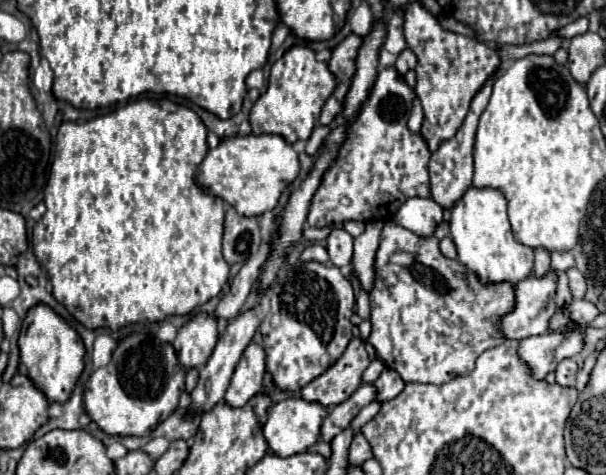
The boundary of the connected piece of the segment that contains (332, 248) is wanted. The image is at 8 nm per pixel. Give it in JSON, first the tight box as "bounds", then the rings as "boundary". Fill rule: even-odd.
{"bounds":[328,225,352,267],"boundary":[[[334,225],[332,233],[328,235],[328,255],[330,255],[330,261],[336,265],[336,267],[348,267],[352,263],[352,237],[340,227],[340,225]]]}

